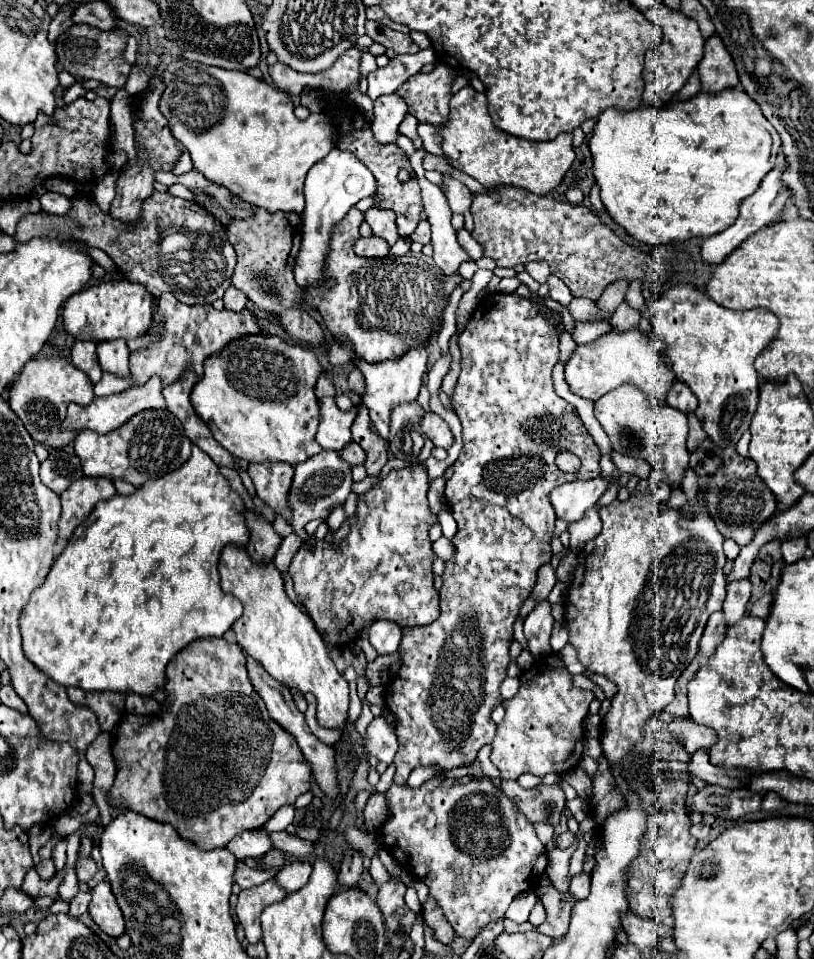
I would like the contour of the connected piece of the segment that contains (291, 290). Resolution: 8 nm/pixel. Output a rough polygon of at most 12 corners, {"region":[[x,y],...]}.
{"region":[[285,213],[233,219],[231,277],[285,331],[321,345],[293,279],[301,235]]}

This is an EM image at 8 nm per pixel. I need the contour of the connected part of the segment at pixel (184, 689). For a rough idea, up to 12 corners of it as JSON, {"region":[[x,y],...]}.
{"region":[[235,643],[113,731],[109,803],[201,849],[309,791]]}

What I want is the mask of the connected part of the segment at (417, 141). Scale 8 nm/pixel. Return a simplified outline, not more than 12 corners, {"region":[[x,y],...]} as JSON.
{"region":[[407,115],[399,133],[413,141],[415,149],[423,147],[417,133],[417,119]]}

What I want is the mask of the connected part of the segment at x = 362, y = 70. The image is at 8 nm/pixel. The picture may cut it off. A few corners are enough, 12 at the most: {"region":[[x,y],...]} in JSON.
{"region":[[363,51],[359,75],[365,77],[369,71],[377,69],[375,57]]}

